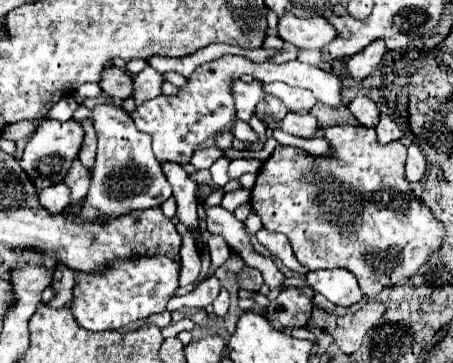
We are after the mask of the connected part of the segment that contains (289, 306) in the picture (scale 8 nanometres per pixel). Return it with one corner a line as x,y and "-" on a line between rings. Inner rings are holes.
289,286
275,300
271,300
265,310
267,318
277,328
283,328
283,326
309,326
313,308
315,304
307,294
303,294
295,286

